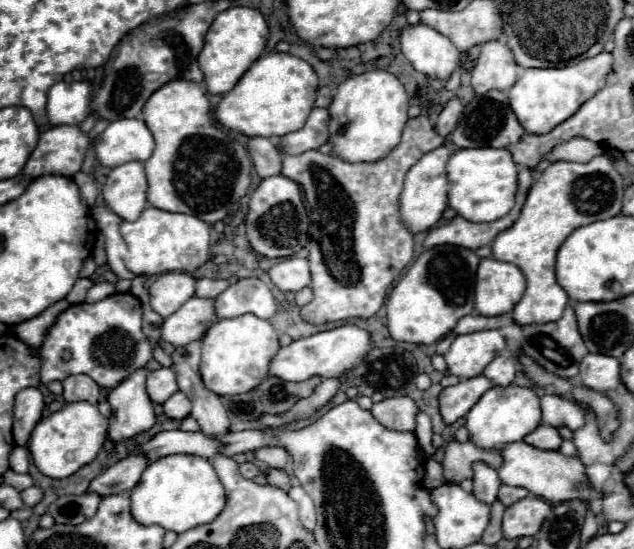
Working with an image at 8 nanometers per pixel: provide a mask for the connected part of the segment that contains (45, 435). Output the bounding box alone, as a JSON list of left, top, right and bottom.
[29,402,107,478]

